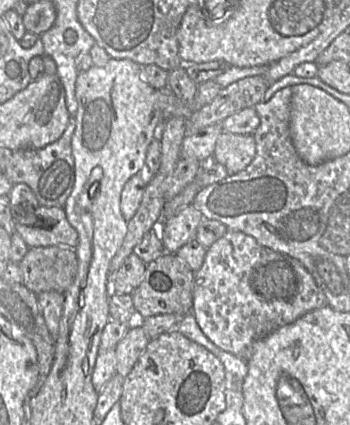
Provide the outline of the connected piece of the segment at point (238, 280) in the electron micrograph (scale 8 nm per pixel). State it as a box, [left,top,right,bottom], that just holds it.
[191,229,326,360]

